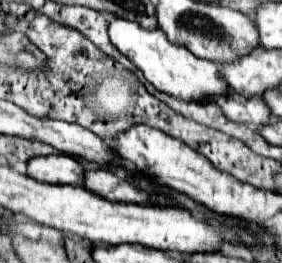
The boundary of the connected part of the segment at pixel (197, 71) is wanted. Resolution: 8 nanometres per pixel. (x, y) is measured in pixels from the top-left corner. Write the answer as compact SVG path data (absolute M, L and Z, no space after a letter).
M112 17L108 21L108 37L110 43L122 55L126 55L144 73L144 77L162 93L184 101L212 101L214 97L228 93L228 87L222 85L222 77L218 75L216 63L194 57L186 47L174 45L160 29L144 29L136 21Z

